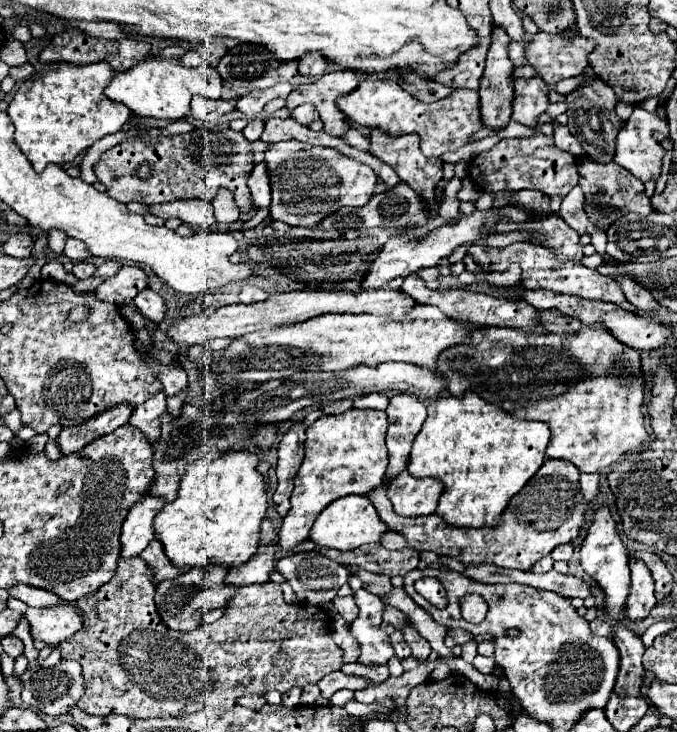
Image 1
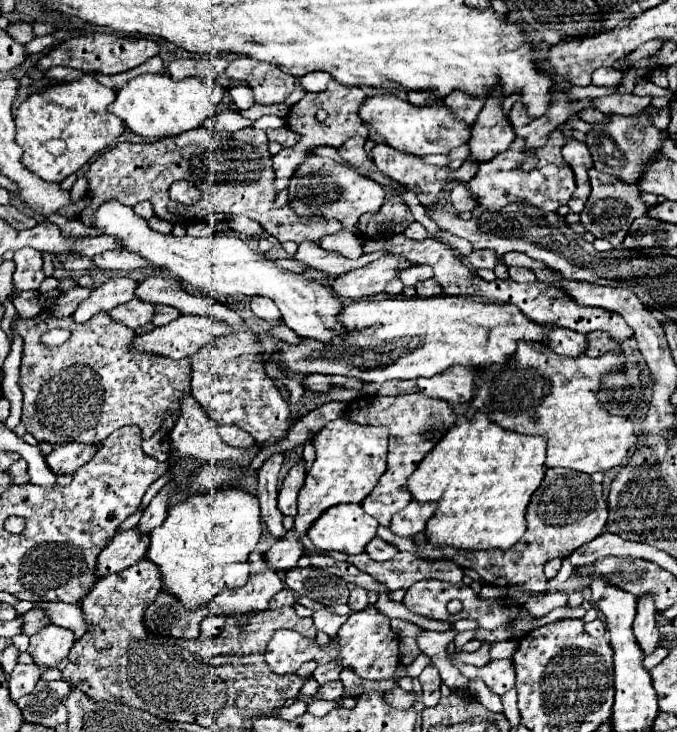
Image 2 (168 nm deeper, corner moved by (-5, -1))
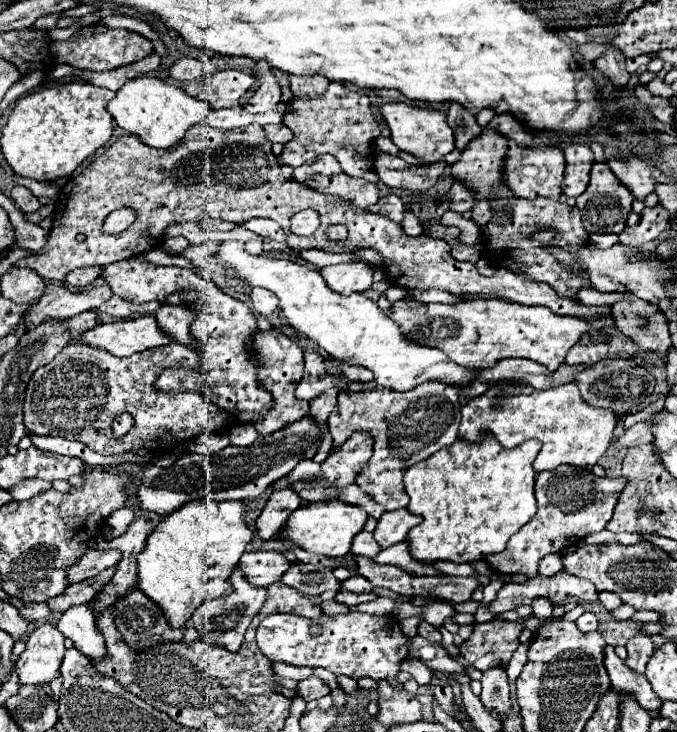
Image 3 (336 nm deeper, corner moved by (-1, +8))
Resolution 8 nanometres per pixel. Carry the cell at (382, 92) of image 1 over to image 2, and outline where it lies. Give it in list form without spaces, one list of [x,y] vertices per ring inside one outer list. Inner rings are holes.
[[[378,95],[378,97],[368,97],[364,101],[364,107],[360,109],[360,117],[368,127],[372,127],[376,133],[380,133],[386,143],[398,151],[424,157],[424,155],[434,155],[442,153],[448,155],[454,147],[468,143],[470,131],[462,123],[456,123],[452,119],[448,107],[444,105],[432,105],[432,107],[416,107],[410,105],[408,101],[398,99],[396,95]]]

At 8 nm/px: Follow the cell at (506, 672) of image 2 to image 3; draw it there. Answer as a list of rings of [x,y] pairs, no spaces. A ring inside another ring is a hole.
[[[492,668],[486,670],[480,678],[482,682],[482,694],[480,700],[486,710],[496,708],[500,714],[508,714],[510,710],[510,688],[508,688],[508,676],[504,668]]]

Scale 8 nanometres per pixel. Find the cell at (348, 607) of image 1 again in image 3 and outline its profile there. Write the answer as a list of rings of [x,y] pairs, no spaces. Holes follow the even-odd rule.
[[[360,574],[350,576],[348,580],[344,580],[344,582],[342,582],[342,588],[350,590],[350,592],[354,592],[354,594],[366,594],[366,592],[372,592],[372,584],[370,584],[364,576],[360,576]]]

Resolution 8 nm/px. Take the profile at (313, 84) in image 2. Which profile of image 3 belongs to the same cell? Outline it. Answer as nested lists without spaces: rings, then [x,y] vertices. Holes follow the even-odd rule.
[[[320,74],[312,76],[290,76],[290,90],[294,98],[314,98],[324,94],[328,80]]]

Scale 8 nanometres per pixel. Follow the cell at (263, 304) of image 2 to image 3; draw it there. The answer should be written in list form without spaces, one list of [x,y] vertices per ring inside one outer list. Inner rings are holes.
[[[252,288],[250,300],[252,300],[252,310],[260,316],[270,316],[278,308],[278,298],[264,288]]]

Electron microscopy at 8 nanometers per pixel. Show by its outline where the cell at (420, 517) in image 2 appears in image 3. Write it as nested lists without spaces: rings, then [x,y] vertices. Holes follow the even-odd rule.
[[[400,508],[394,512],[384,512],[374,530],[374,538],[382,548],[388,548],[392,544],[404,542],[408,530],[416,524],[420,524],[420,516],[410,514],[406,508]]]

